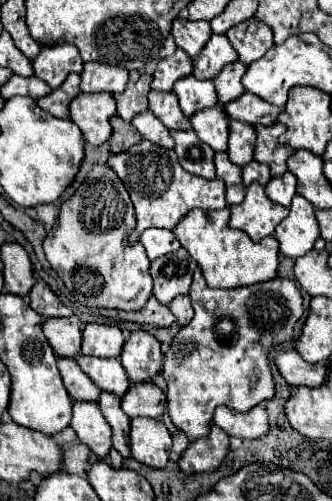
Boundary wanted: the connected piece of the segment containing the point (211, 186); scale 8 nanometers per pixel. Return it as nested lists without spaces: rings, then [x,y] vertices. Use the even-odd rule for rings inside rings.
[[[141,141],[139,145],[133,145],[131,149],[127,149],[123,153],[111,155],[107,163],[115,169],[119,179],[125,183],[125,187],[131,195],[131,201],[135,205],[137,227],[129,235],[129,241],[137,241],[139,235],[149,227],[173,229],[177,225],[177,221],[195,207],[199,207],[203,211],[227,207],[225,183],[221,179],[205,181],[203,177],[187,173],[179,165],[173,149],[159,147],[151,141]]]

